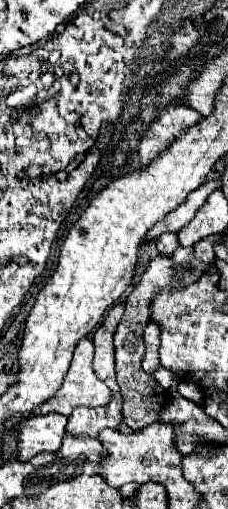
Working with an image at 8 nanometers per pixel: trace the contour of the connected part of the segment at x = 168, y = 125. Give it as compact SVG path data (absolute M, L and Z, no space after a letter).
M167 106L139 142L141 162L149 166L155 158L159 158L159 154L163 154L163 150L175 142L183 130L199 124L201 118L203 116L197 110L185 106Z

